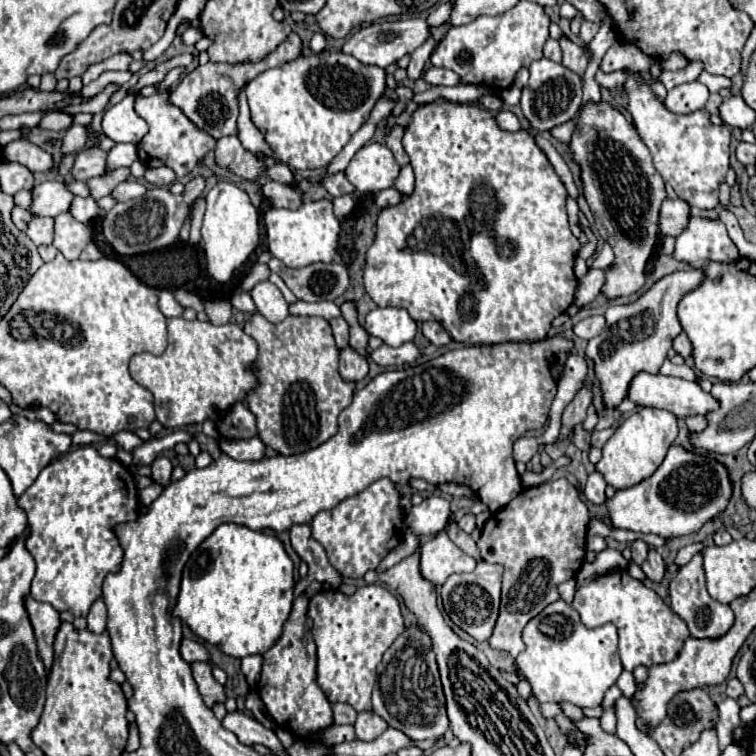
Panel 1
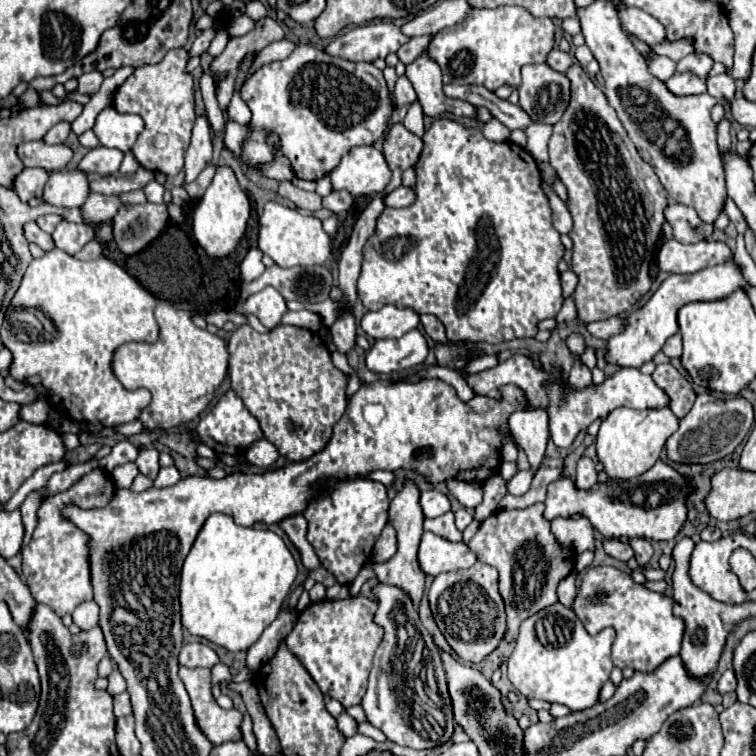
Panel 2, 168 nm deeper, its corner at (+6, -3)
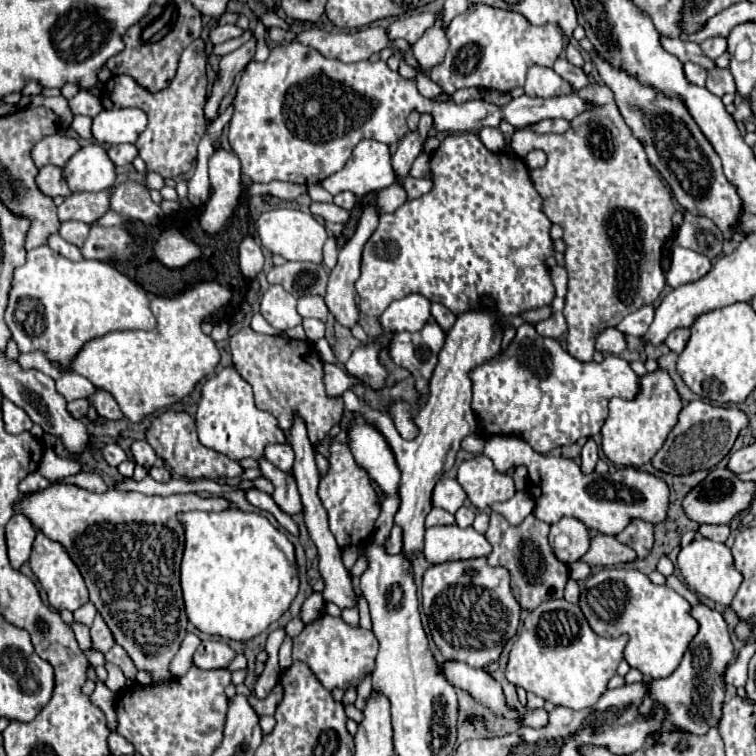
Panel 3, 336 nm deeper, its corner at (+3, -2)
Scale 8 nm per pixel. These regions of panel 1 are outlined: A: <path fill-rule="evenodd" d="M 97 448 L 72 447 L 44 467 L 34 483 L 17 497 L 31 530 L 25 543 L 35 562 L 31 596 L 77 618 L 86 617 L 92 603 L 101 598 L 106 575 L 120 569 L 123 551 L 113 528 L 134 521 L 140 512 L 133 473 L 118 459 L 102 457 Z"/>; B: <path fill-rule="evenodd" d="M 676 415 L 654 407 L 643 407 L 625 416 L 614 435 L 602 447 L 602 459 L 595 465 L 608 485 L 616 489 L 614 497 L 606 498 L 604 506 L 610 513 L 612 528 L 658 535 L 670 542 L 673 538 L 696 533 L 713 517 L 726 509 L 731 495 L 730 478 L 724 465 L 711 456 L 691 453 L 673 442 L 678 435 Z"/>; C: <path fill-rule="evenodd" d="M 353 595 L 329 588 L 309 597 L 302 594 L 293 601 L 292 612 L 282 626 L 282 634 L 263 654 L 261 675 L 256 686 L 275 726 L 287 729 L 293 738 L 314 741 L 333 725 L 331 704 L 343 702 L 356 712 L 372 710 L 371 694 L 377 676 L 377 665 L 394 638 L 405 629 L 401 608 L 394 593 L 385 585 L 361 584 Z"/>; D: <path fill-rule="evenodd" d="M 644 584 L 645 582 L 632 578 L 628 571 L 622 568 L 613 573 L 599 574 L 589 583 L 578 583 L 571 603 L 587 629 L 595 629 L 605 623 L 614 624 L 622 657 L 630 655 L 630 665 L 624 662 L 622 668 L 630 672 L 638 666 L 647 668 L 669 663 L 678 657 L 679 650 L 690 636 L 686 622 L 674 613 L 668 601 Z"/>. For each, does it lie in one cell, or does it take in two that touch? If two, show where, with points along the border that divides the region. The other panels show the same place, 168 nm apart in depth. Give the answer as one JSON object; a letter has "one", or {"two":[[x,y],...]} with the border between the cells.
{"A":"one","B":{"two":[[673,444],[665,452],[661,463],[648,476],[634,484],[616,490]]},"C":{"two":[[310,597],[306,613],[310,620],[311,636],[316,647],[316,682],[331,703]]},"D":"one"}

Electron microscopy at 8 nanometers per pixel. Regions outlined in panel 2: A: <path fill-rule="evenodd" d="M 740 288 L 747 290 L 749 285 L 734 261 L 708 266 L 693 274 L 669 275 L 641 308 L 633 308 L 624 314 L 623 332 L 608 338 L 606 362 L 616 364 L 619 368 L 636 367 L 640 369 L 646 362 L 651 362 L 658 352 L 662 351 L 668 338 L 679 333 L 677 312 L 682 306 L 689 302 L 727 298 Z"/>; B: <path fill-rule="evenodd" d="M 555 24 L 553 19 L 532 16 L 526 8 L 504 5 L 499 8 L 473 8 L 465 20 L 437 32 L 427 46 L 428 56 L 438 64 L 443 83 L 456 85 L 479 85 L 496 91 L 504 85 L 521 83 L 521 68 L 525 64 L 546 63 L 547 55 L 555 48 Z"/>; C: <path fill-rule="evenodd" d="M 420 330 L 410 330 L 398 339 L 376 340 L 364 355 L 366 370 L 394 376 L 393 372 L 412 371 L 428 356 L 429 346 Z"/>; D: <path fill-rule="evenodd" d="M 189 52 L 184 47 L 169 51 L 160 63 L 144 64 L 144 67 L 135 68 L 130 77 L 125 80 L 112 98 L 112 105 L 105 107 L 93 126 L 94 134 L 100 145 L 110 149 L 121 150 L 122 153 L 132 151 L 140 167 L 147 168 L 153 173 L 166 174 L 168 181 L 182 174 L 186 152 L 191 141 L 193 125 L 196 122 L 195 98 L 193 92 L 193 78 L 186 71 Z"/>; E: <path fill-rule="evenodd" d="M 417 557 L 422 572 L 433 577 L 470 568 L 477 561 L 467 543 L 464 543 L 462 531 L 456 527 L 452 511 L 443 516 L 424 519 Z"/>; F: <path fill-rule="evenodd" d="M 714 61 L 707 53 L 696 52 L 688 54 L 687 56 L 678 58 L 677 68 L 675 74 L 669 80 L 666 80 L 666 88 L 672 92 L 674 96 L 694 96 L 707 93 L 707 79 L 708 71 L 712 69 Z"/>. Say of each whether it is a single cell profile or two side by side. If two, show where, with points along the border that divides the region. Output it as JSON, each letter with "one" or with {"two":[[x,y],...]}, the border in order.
{"A":"one","B":"one","C":"one","D":{"two":[[112,104],[120,112],[135,113],[144,124],[143,130],[137,136],[131,149]]},"E":{"two":[[423,531],[429,530],[450,541],[462,541]]},"F":{"two":[[675,74],[691,72],[704,79]]}}

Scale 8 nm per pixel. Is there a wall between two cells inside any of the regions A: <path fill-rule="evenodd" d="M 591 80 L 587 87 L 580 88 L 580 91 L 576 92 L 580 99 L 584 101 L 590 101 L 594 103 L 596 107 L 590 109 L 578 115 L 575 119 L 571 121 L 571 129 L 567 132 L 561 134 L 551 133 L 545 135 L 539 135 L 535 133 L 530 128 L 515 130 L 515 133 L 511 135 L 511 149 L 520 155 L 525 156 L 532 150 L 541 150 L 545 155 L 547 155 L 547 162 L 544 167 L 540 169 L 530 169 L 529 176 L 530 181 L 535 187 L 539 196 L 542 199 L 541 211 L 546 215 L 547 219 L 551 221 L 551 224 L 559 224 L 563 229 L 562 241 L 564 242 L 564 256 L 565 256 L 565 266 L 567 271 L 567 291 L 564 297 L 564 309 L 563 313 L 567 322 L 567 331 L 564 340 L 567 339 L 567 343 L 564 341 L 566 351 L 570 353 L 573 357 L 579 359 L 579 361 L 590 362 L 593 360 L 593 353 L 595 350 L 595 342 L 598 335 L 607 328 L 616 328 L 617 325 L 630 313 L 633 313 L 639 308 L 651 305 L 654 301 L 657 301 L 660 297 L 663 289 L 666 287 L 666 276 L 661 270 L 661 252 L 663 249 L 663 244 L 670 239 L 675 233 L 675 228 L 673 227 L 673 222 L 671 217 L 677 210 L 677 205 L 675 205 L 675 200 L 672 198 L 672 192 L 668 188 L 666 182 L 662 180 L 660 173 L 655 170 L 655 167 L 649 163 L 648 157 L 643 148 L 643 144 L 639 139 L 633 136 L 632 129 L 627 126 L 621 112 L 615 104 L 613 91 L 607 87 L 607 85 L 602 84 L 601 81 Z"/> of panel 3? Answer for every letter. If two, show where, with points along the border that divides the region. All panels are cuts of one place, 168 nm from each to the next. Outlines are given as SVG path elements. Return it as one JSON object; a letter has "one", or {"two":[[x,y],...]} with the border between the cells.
{"A":"one"}

